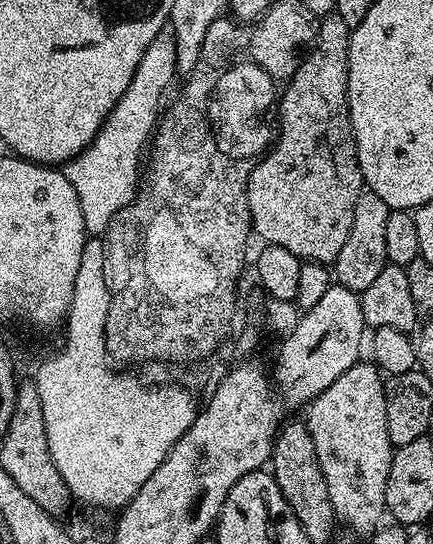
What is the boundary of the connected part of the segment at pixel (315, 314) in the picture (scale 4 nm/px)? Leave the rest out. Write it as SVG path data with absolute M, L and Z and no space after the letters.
M338 283L332 284L329 291L317 303L317 307L306 310L298 318L296 327L292 333L286 334L279 345L279 354L275 357L275 377L279 380L279 393L291 405L306 406L314 397L321 395L333 379L341 379L349 367L353 367L360 360L359 348L363 345L363 303L360 294Z

